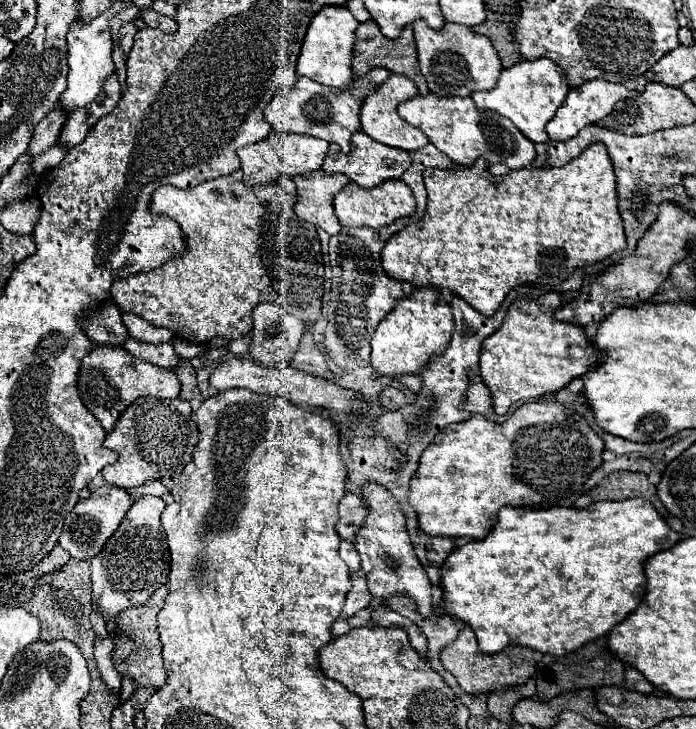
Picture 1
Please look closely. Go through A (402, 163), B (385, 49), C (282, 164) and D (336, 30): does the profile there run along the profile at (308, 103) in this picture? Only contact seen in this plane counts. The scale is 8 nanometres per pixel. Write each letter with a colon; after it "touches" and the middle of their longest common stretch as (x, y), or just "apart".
A: touches (349, 143)
B: touches (373, 68)
C: touches (301, 133)
D: touches (325, 83)

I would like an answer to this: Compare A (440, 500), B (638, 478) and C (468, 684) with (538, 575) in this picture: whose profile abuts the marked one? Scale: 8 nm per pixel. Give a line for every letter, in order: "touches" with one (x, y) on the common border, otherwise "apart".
A: touches (515, 506)
B: touches (625, 499)
C: touches (499, 651)

